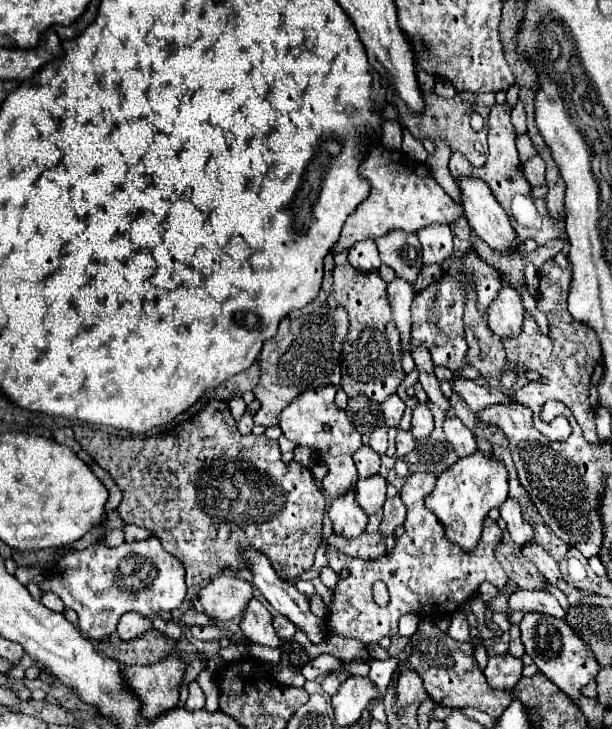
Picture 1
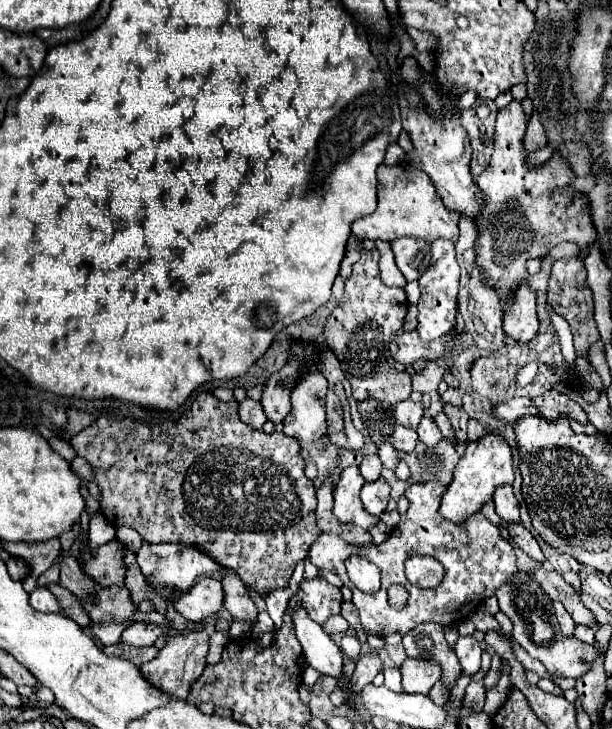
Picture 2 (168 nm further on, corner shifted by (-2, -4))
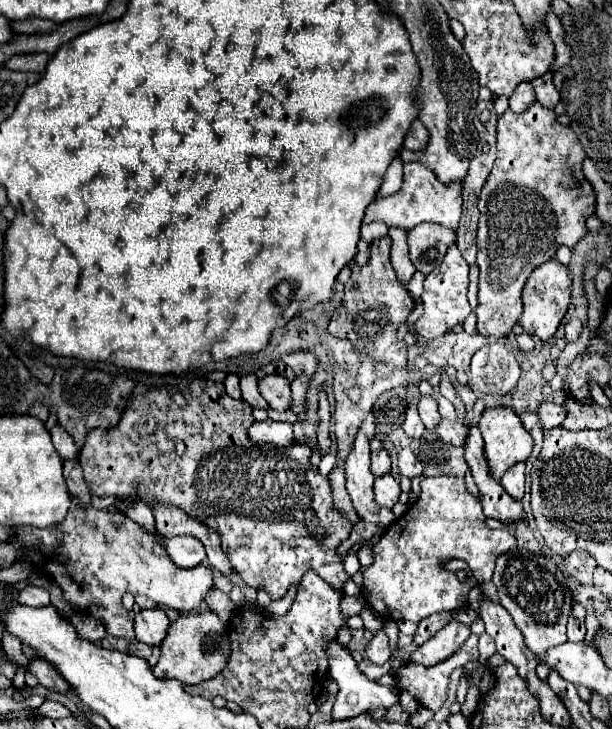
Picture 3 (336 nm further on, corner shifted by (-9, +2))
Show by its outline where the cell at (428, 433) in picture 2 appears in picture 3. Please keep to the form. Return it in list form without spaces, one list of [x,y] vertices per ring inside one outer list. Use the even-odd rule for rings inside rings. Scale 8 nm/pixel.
[[[440,420],[434,432],[438,434],[440,440],[444,440],[452,446],[462,446],[466,442],[466,426],[460,420],[456,420],[456,422]]]

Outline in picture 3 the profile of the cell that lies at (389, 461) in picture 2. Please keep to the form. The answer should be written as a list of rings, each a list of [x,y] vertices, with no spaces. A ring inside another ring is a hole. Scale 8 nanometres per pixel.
[[[402,448],[402,450],[398,452],[396,464],[398,464],[398,470],[400,470],[402,476],[414,478],[414,476],[420,476],[420,474],[422,474],[422,464],[416,460],[416,456],[412,454],[410,448]]]

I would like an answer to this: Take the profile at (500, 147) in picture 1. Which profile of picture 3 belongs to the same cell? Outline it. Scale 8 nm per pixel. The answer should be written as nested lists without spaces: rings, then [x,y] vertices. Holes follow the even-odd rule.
[[[534,102],[524,112],[516,114],[506,110],[498,118],[498,158],[494,168],[482,188],[478,210],[478,266],[480,266],[480,284],[478,284],[478,332],[484,336],[502,336],[512,330],[522,314],[522,290],[526,278],[542,262],[554,258],[558,246],[574,248],[578,240],[588,232],[586,218],[594,216],[596,196],[592,184],[582,174],[582,162],[586,154],[578,142],[572,128],[556,122],[556,112],[544,108],[540,102]]]

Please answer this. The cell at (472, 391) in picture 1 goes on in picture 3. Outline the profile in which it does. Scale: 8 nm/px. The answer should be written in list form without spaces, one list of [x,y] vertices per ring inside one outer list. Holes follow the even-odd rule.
[[[540,402],[538,410],[536,410],[536,416],[538,416],[538,422],[544,430],[550,430],[554,426],[560,426],[564,422],[564,416],[566,416],[566,408],[564,406],[558,406],[554,402]]]

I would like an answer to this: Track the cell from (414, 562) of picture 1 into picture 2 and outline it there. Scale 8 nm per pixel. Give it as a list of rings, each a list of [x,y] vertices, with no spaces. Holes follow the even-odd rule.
[[[441,482],[413,484],[405,492],[405,496],[411,504],[407,514],[401,516],[401,522],[393,528],[391,536],[381,544],[371,544],[371,546],[359,548],[359,546],[351,546],[335,536],[331,536],[331,534],[321,534],[311,544],[311,550],[309,550],[311,562],[317,568],[327,568],[327,570],[333,570],[333,566],[335,566],[337,576],[343,580],[343,584],[347,588],[351,588],[353,604],[357,606],[357,610],[361,614],[365,634],[377,634],[377,636],[387,636],[391,632],[407,634],[409,630],[413,630],[417,624],[423,624],[423,622],[437,622],[441,626],[451,624],[451,620],[459,622],[461,618],[467,618],[471,612],[475,612],[475,608],[485,598],[493,596],[495,590],[517,572],[517,564],[515,564],[517,558],[515,558],[513,546],[509,544],[509,540],[505,540],[499,534],[499,528],[495,524],[491,524],[481,512],[473,514],[463,524],[447,522],[447,518],[443,518],[439,514],[441,496],[445,490],[447,490],[447,486],[443,486]],[[351,554],[359,554],[359,556],[367,558],[381,570],[381,590],[377,590],[375,594],[365,594],[353,586],[353,582],[347,578],[347,570],[345,570],[345,560]],[[413,554],[433,556],[445,566],[445,580],[437,588],[423,590],[423,588],[413,586],[405,578],[403,564]],[[391,584],[403,584],[409,592],[407,604],[401,610],[395,610],[387,604],[387,588]]]

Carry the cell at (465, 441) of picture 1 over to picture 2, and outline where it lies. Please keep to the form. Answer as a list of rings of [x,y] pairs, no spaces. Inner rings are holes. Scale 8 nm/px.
[[[439,412],[439,414],[437,414],[433,420],[435,420],[435,424],[439,426],[439,430],[443,432],[443,436],[445,436],[447,440],[451,440],[451,442],[453,442],[453,440],[455,440],[455,434],[453,434],[453,430],[451,430],[449,418],[447,418],[443,412]]]

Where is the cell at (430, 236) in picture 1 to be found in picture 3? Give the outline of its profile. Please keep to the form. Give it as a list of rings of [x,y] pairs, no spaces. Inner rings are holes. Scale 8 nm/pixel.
[[[452,244],[448,248],[442,264],[436,270],[432,270],[424,280],[424,292],[422,292],[424,314],[416,320],[416,328],[418,328],[420,338],[434,340],[434,338],[446,334],[452,326],[464,322],[464,318],[470,314],[466,290],[468,290],[468,264],[460,256],[458,248]]]

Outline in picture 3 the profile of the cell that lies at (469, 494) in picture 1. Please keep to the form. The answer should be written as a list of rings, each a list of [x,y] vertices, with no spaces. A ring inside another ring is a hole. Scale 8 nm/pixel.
[[[486,408],[478,428],[484,438],[484,454],[490,476],[500,480],[502,474],[532,452],[532,436],[524,430],[512,408]]]

